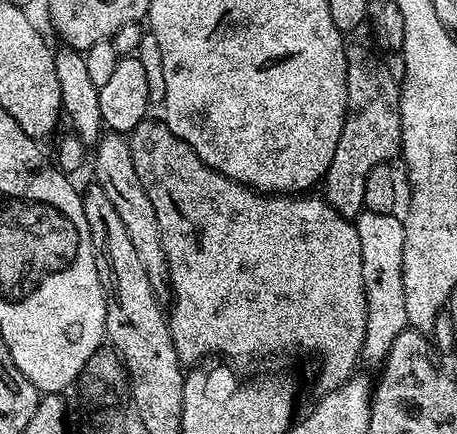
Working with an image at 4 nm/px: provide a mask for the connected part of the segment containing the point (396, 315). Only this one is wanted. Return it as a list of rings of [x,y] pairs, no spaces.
[[[372,208],[363,209],[355,219],[355,224],[357,226],[357,233],[360,236],[360,246],[361,246],[361,266],[363,267],[364,276],[364,286],[365,286],[365,298],[366,298],[366,309],[368,310],[368,322],[365,323],[365,338],[362,343],[362,355],[361,359],[366,363],[374,364],[374,366],[379,365],[384,361],[387,353],[390,352],[392,342],[395,338],[399,336],[402,332],[407,329],[407,314],[405,313],[405,297],[404,297],[404,280],[403,280],[403,248],[404,248],[404,228],[405,223],[398,217],[394,216],[395,213],[386,210],[375,210],[376,212],[369,210]]]

